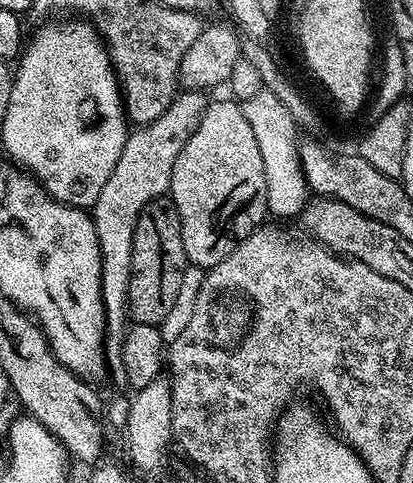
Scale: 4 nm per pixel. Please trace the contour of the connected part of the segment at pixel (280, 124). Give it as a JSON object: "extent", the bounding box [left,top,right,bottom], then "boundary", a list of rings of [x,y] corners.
{"extent":[241,87,308,219],"boundary":[[[265,87],[256,95],[252,95],[252,99],[241,102],[241,106],[244,111],[244,119],[248,119],[248,124],[252,127],[252,135],[256,135],[256,143],[260,146],[260,159],[264,159],[266,208],[269,216],[274,219],[282,219],[278,217],[297,218],[308,204],[308,186],[306,177],[302,174],[302,165],[298,162],[298,146],[300,143],[298,139],[294,139],[296,126],[292,115],[288,115],[288,107],[284,107],[284,103],[280,103],[280,99],[276,99],[276,95],[272,95]]]}

